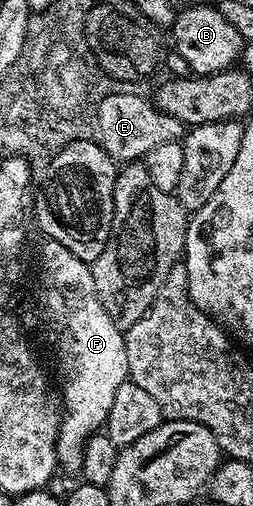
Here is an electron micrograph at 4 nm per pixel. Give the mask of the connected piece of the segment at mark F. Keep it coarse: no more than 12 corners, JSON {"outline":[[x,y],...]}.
{"outline":[[40,246],[40,310],[64,373],[56,465],[129,381],[124,331],[89,263]]}

